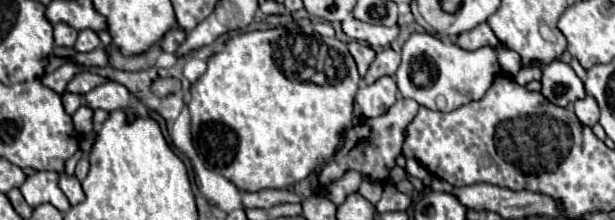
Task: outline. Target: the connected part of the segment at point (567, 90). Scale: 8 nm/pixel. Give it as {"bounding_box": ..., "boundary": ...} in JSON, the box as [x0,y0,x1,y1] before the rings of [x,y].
{"bounding_box":[541,61,585,107],"boundary":[[[553,61],[541,67],[541,95],[553,105],[569,107],[577,99],[585,99],[585,89],[567,63]]]}

